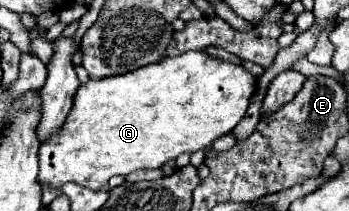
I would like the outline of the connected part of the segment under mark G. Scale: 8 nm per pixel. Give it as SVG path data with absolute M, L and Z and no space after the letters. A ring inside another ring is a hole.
M189 51L177 57L165 57L159 63L145 65L125 75L89 79L75 97L73 107L63 127L39 147L39 177L41 187L59 189L73 181L93 191L105 189L113 175L129 175L137 169L159 169L165 161L181 153L193 153L211 147L215 139L229 133L245 115L255 89L255 77L241 65L217 61L203 51Z

